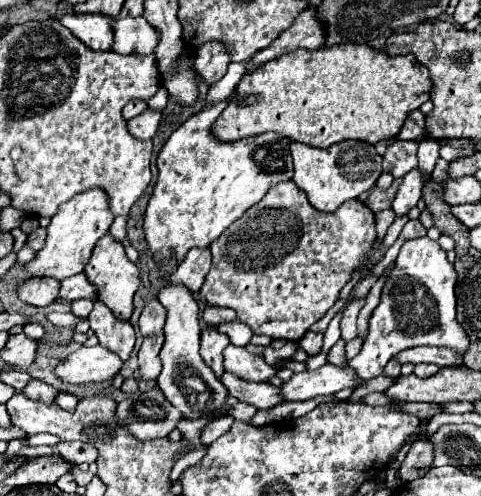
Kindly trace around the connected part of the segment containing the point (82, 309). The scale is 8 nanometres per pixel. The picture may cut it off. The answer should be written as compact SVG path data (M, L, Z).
M76 299L76 301L72 301L70 305L72 305L72 313L74 313L74 315L78 315L78 317L88 317L90 311L92 311L94 301L90 301L90 299Z

